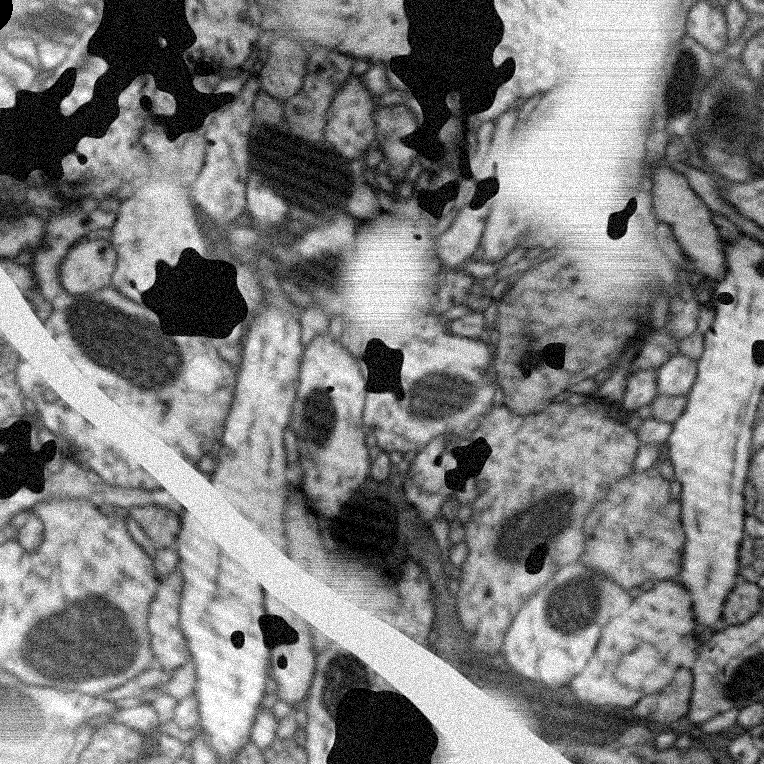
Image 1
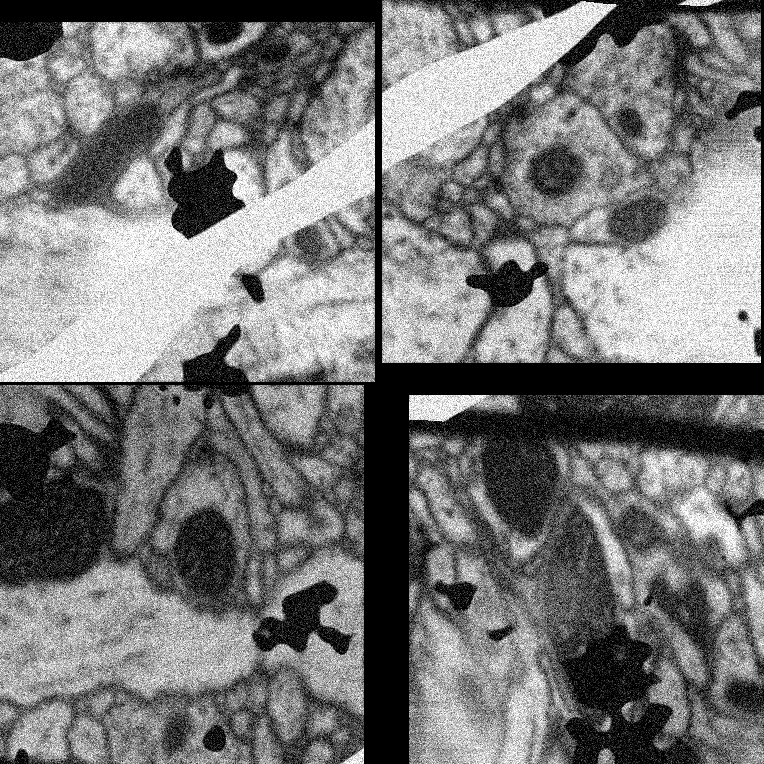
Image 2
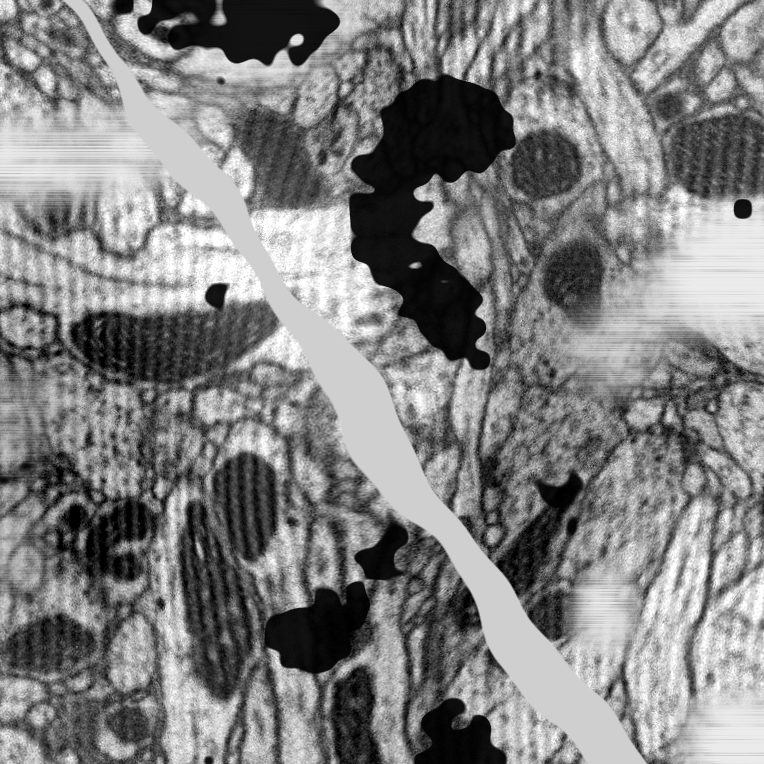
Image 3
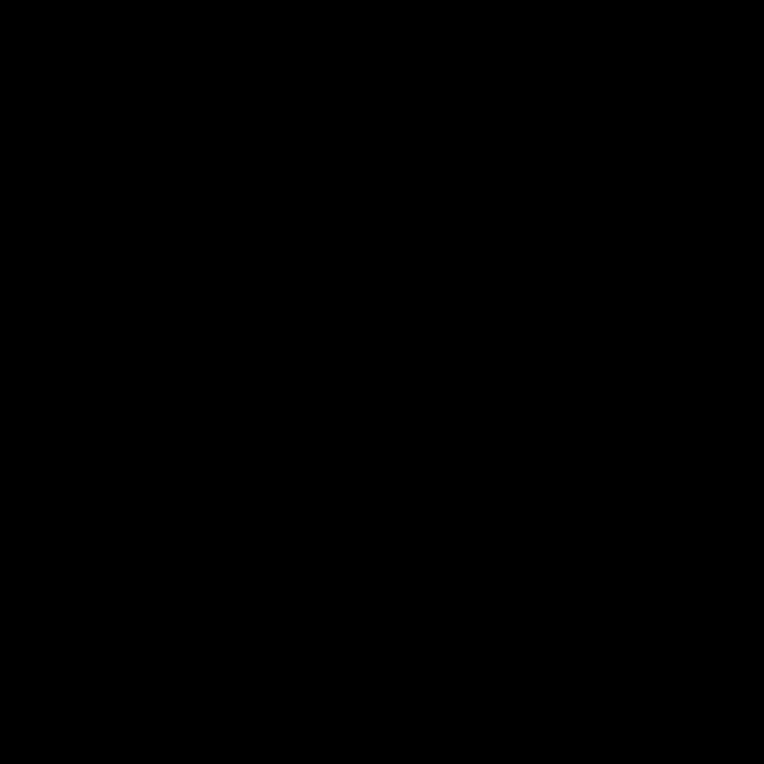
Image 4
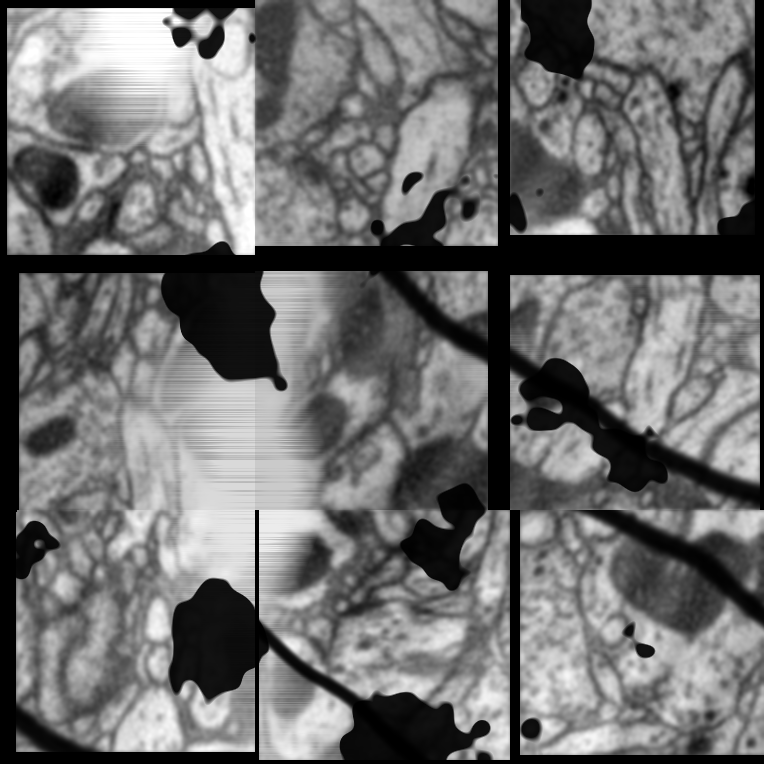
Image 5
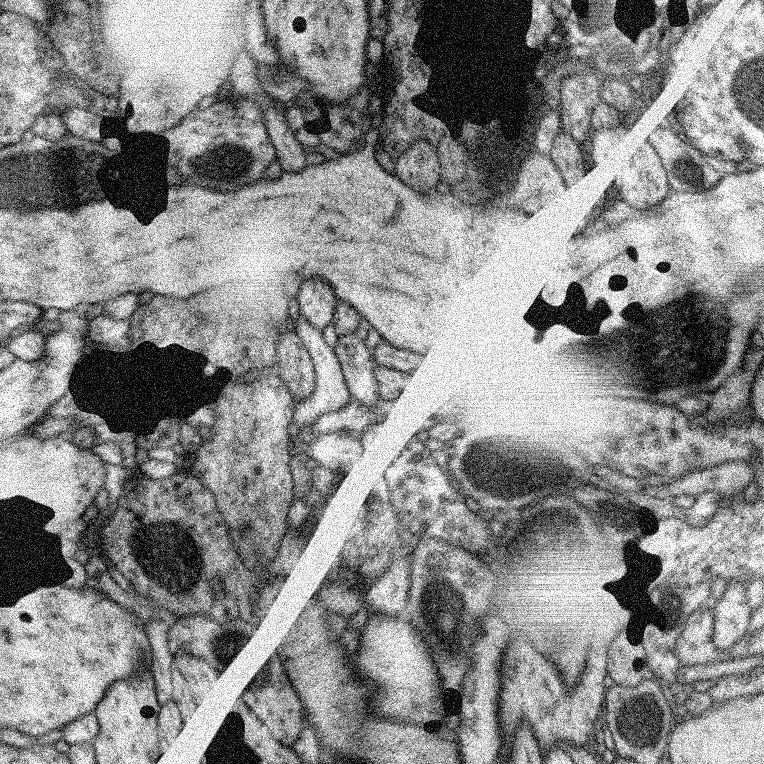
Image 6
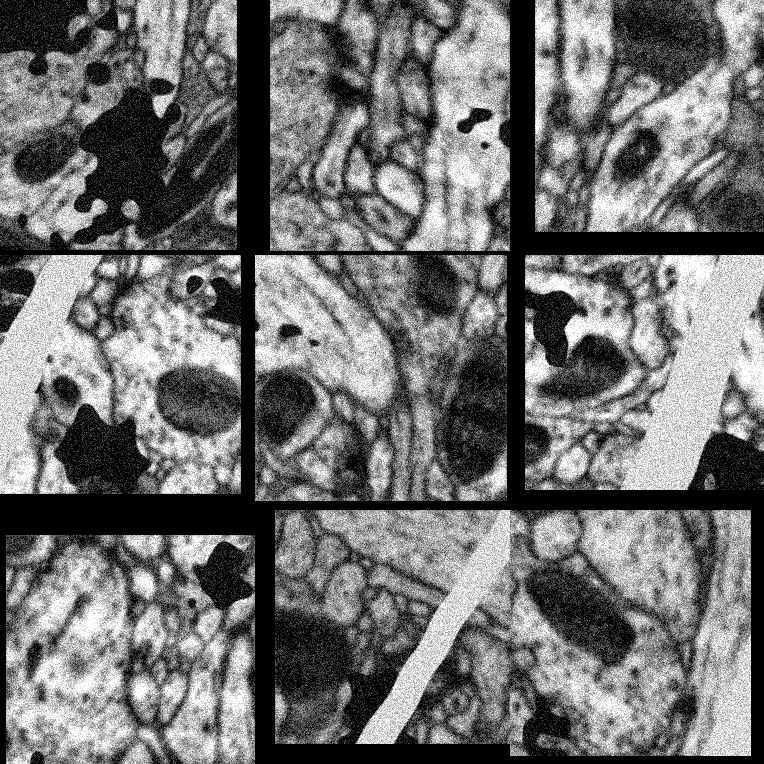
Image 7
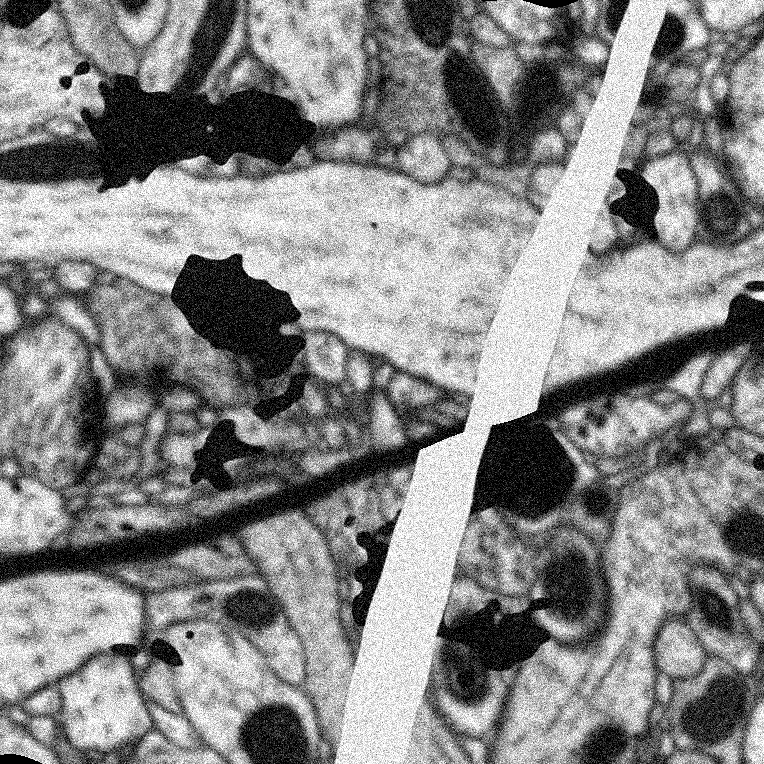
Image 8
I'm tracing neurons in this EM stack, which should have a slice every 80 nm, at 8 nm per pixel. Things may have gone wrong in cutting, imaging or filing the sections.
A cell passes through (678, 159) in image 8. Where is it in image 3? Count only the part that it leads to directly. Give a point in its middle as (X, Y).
(127, 208)

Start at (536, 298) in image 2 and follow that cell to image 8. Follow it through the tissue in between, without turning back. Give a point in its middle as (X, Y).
(99, 708)

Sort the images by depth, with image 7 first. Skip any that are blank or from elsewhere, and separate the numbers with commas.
7, 1, 5, 3, 2, 6, 8

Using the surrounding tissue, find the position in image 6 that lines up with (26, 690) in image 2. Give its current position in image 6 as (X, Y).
(55, 295)

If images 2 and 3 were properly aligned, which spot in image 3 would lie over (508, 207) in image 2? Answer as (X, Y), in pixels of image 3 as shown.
(680, 527)

